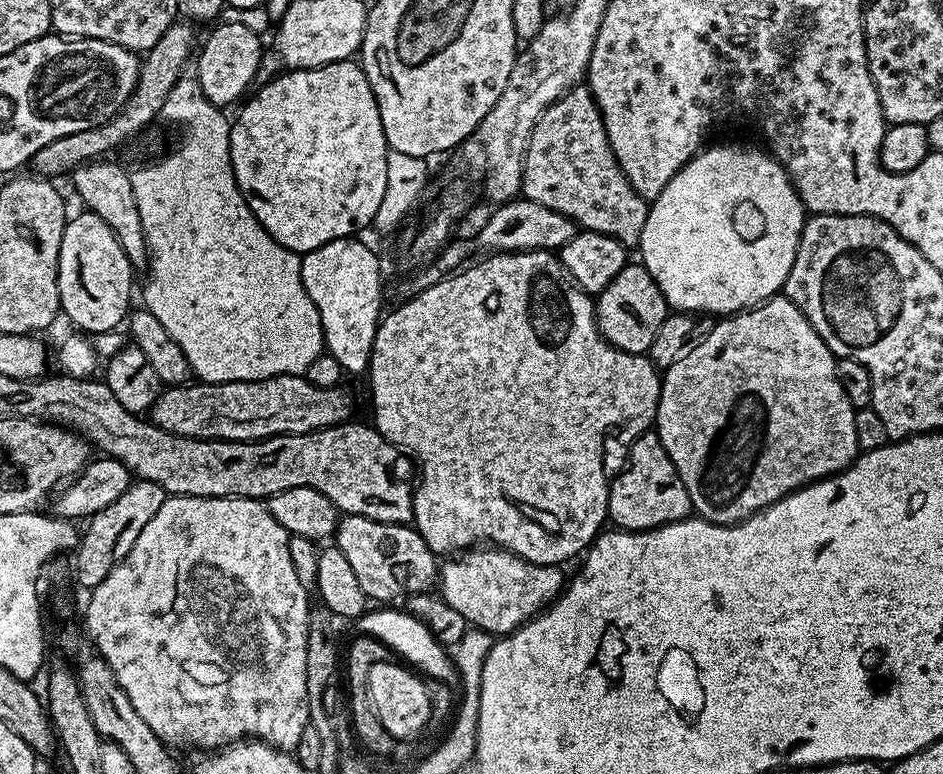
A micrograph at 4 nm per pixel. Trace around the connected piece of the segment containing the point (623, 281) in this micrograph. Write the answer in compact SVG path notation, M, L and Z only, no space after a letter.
M629 262L623 270L602 290L596 306L596 327L601 336L615 348L623 352L647 353L648 347L654 342L658 334L658 326L670 314L670 309L662 290L658 290L658 282L645 269L643 263Z

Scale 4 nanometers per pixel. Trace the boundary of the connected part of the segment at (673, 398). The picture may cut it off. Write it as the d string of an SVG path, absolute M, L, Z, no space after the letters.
M777 294L771 300L765 300L747 312L737 312L713 323L710 334L706 334L706 338L698 342L698 346L694 346L694 351L688 357L681 358L679 362L674 362L669 368L663 369L654 431L660 437L662 446L666 446L666 454L670 454L670 462L674 462L690 494L695 515L699 519L709 520L715 524L738 524L742 520L749 520L754 513L761 512L763 508L770 507L783 496L788 496L799 488L805 488L816 480L834 476L852 465L858 455L854 438L856 409L853 408L850 398L846 398L846 390L842 390L842 386L838 383L836 362L837 357L833 356L824 339L814 330L814 326L810 326L802 310L798 310L798 306L794 306L794 302L790 302L787 296Z

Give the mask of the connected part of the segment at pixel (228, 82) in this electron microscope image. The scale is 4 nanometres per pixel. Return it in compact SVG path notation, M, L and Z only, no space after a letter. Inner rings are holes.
M217 23L217 28L205 38L204 45L203 40L199 45L198 55L194 60L194 75L200 81L202 94L206 94L208 101L217 106L225 106L224 104L234 103L240 95L243 97L253 87L262 47L260 48L260 40L250 25L219 24Z

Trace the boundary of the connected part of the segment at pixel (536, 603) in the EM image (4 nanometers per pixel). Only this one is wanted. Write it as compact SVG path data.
M480 546L445 560L448 561L445 564L443 561L438 572L439 595L450 602L450 606L454 606L454 610L458 610L458 614L462 614L462 618L466 618L473 629L486 632L493 638L509 636L515 628L554 603L566 587L566 576L560 573L563 571L557 565L547 562L531 564L528 560L521 560L513 552L506 552L495 546Z

